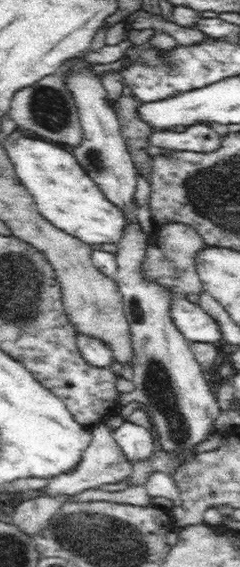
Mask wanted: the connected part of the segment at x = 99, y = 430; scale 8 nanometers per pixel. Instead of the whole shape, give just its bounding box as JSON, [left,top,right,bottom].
[45,423,133,495]

